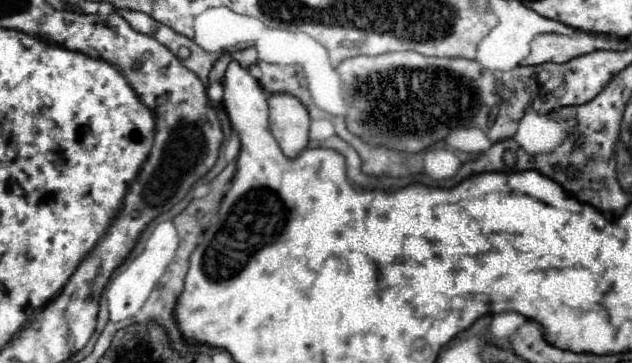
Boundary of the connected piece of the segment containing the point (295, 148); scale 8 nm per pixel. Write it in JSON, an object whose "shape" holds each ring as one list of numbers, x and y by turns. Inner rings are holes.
{"shape":[[288,93,268,97,270,131,286,157,298,157,308,147,310,115,306,107]]}

